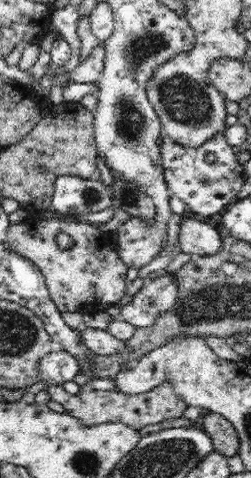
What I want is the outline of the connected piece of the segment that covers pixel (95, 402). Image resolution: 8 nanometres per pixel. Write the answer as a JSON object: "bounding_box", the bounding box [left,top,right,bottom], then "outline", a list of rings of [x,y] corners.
{"bounding_box":[45,381,187,430],"outline":[[[163,381],[153,390],[141,395],[130,395],[118,390],[80,390],[77,394],[67,393],[61,385],[49,385],[45,388],[50,394],[50,400],[61,403],[67,412],[82,420],[86,425],[93,426],[107,422],[122,422],[135,430],[141,430],[148,424],[157,424],[164,420],[181,417],[187,408],[183,400],[177,398],[173,383]]]}

